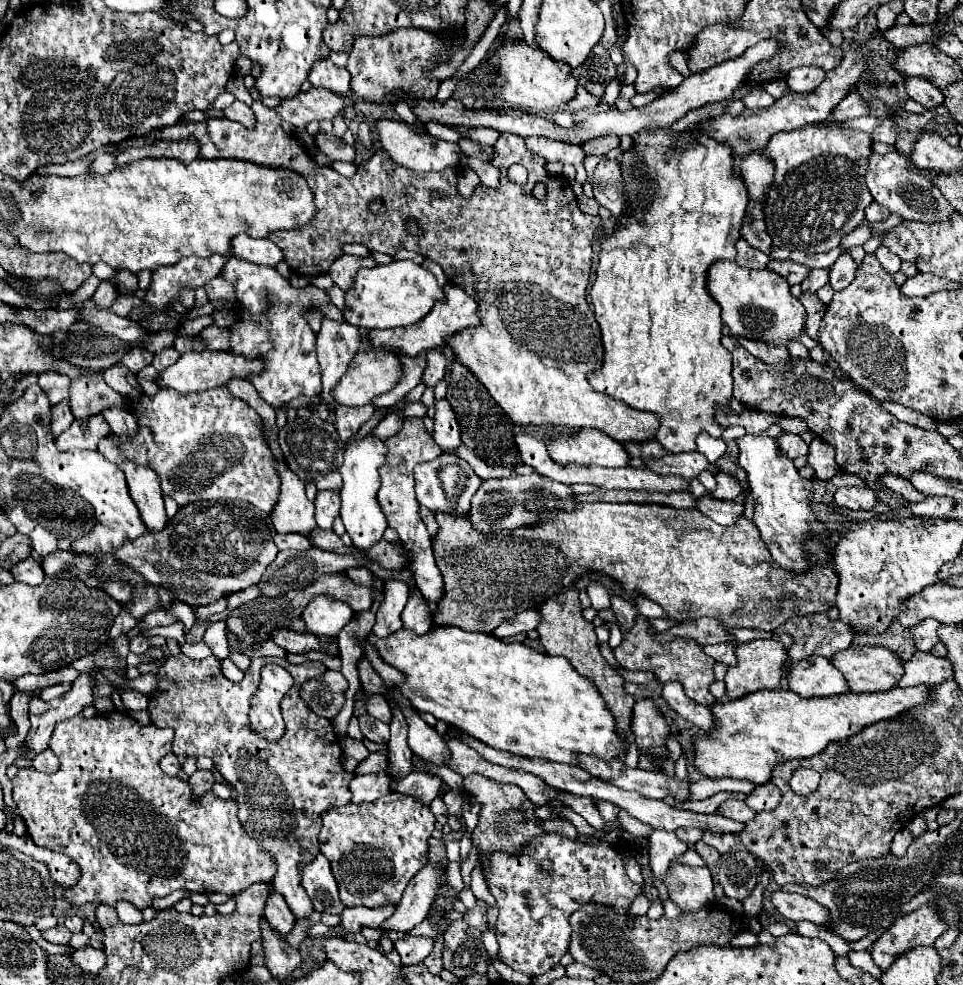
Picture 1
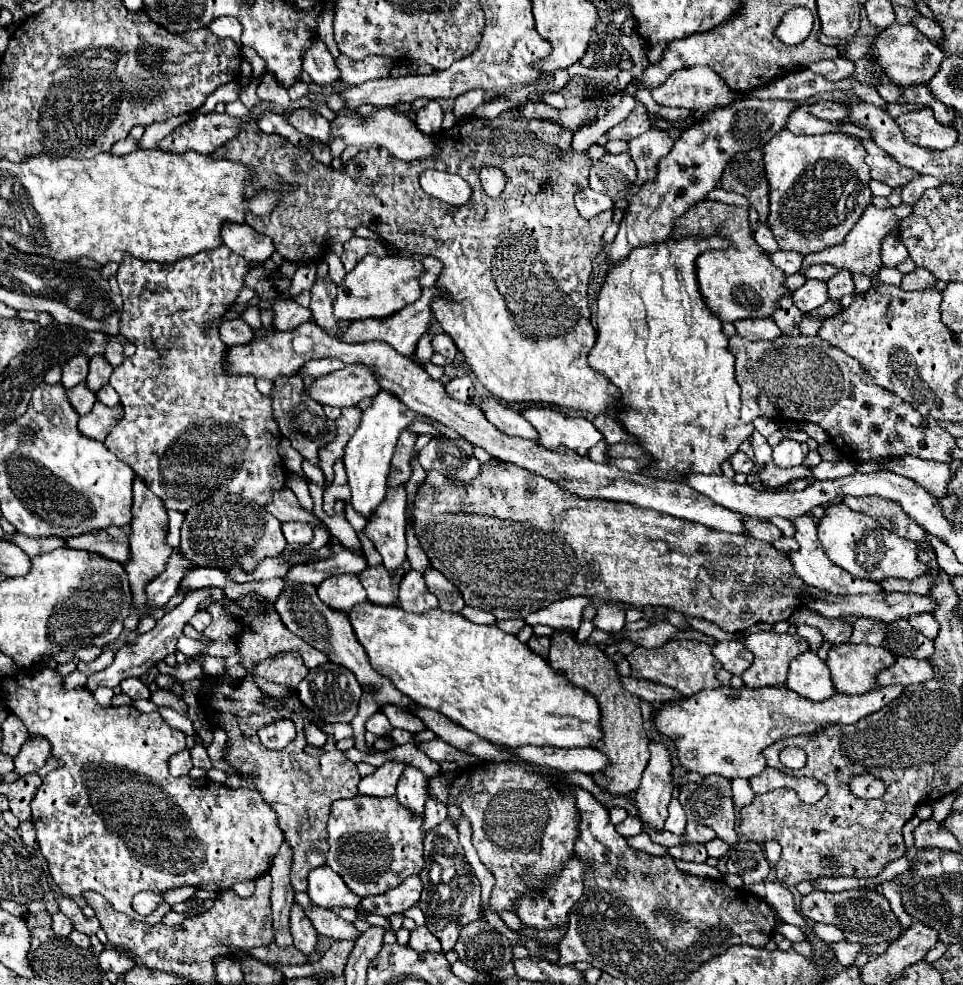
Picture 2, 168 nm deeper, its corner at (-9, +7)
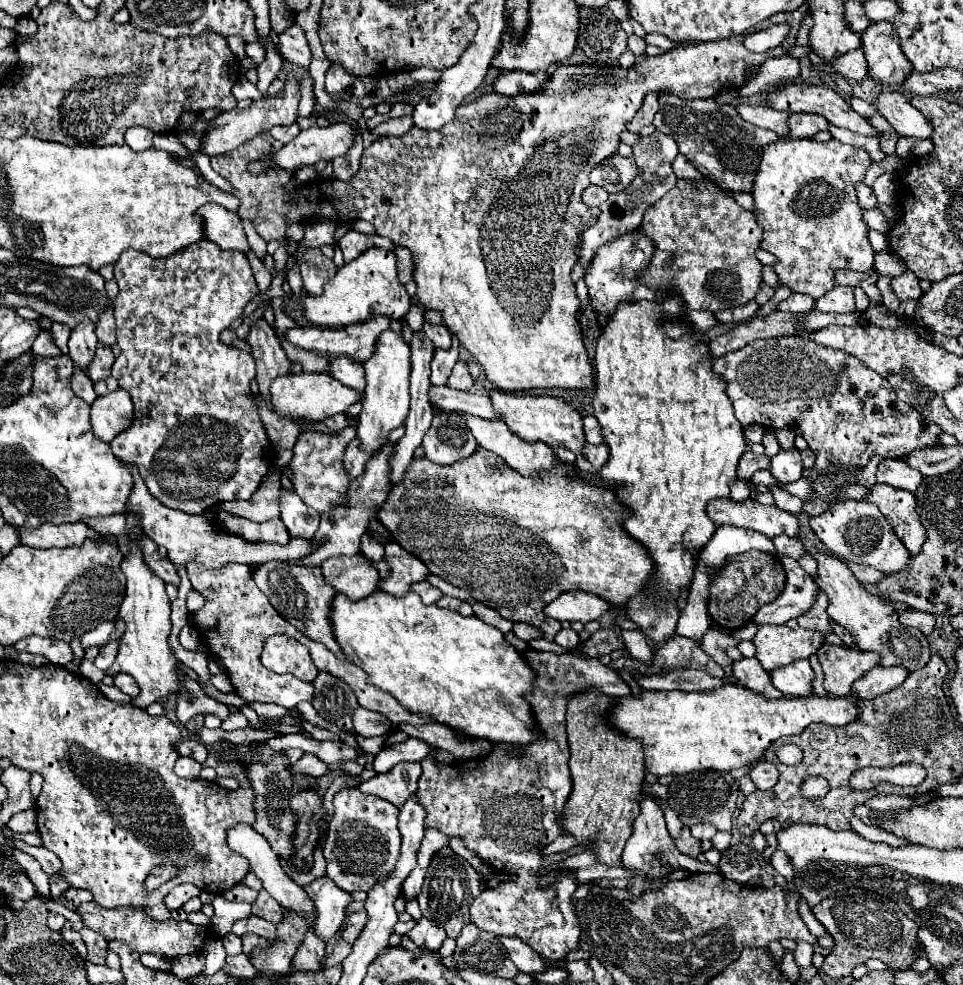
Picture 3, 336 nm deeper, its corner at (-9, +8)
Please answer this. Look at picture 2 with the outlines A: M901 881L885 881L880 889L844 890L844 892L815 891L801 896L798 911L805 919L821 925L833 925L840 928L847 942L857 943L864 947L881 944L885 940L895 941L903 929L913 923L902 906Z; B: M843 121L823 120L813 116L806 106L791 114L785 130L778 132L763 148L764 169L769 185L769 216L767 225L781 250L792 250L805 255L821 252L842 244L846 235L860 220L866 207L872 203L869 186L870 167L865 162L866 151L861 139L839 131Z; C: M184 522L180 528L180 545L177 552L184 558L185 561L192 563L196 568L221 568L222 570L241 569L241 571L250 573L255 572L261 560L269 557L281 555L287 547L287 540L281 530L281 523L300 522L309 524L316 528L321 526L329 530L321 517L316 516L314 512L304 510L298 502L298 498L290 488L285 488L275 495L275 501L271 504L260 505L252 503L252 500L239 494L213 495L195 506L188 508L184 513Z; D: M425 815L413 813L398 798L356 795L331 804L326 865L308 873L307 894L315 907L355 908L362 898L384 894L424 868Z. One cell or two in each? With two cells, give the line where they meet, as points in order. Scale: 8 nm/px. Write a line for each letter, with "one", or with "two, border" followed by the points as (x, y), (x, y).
A: two, border (879, 889), (889, 903), (889, 907), (897, 918), (898, 923), (903, 928)
B: two, border (785, 129), (787, 128), (793, 133), (805, 134), (838, 131)
C: two, border (265, 505), (265, 509), (280, 523)
D: two, border (326, 865), (331, 867), (361, 898)

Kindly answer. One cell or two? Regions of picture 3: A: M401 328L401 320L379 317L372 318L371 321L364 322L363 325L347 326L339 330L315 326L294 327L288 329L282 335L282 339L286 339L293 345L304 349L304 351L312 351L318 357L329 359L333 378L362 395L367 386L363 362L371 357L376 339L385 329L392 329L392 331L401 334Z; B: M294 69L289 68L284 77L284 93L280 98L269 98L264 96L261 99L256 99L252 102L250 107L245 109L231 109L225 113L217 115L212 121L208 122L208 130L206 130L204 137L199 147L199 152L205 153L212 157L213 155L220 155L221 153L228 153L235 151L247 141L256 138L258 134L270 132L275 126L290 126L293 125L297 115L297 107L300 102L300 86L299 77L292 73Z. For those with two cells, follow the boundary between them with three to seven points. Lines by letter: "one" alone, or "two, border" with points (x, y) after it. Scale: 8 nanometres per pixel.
A: two, border (330, 361), (345, 357), (362, 363)
B: one

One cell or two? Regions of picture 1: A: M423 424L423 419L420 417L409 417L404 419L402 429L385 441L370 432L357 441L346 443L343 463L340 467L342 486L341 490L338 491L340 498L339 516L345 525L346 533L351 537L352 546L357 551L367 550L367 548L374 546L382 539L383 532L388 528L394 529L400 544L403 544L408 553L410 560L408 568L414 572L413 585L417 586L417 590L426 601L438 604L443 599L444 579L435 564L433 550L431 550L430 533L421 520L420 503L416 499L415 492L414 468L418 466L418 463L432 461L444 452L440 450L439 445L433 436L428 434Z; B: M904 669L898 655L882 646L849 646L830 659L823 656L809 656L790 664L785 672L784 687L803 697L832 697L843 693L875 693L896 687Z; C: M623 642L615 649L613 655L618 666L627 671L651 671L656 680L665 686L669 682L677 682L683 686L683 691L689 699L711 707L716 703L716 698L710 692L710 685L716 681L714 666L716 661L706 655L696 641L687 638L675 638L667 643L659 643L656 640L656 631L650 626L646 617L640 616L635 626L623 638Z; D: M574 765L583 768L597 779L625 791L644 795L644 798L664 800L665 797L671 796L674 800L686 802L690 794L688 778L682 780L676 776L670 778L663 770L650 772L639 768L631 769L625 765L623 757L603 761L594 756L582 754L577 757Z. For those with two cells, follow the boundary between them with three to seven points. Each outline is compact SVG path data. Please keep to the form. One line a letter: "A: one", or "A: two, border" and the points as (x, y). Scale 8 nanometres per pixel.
A: two, border (385, 441), (387, 452), (378, 471), (380, 485), (376, 501), (388, 527)
B: two, border (829, 659), (830, 663), (845, 679), (850, 691)
C: one
D: one

